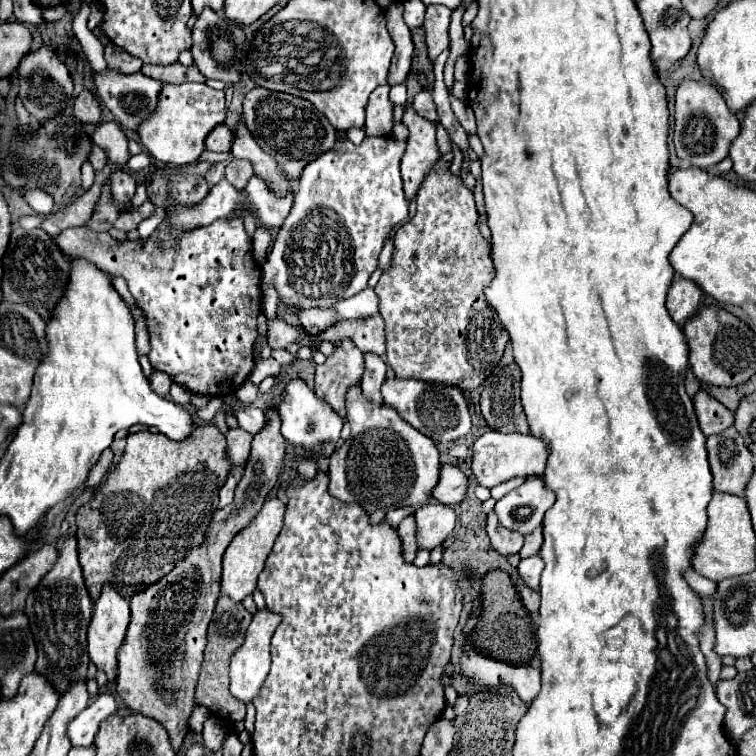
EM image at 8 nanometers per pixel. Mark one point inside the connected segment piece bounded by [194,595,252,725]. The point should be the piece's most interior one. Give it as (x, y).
(226, 631)

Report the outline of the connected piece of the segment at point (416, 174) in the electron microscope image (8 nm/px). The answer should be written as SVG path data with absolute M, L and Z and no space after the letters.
M406 105L404 125L410 129L408 147L402 157L402 181L404 181L404 193L410 201L416 193L422 181L426 179L426 173L432 171L432 167L440 161L438 141L436 141L436 127L428 119L420 117L412 105Z

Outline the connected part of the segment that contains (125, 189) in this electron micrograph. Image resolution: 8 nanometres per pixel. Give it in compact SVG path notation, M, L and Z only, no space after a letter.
M122 169L114 171L110 179L112 179L114 199L116 199L118 203L122 203L122 205L128 209L128 207L130 207L130 201L132 201L132 197L134 197L134 193L136 193L136 181L132 179L132 175L130 175L128 171L122 171Z

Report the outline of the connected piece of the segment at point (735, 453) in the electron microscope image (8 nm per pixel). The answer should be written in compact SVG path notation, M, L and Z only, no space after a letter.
M730 427L718 437L708 437L706 449L714 475L714 489L744 497L744 489L754 473L754 463L740 433Z

